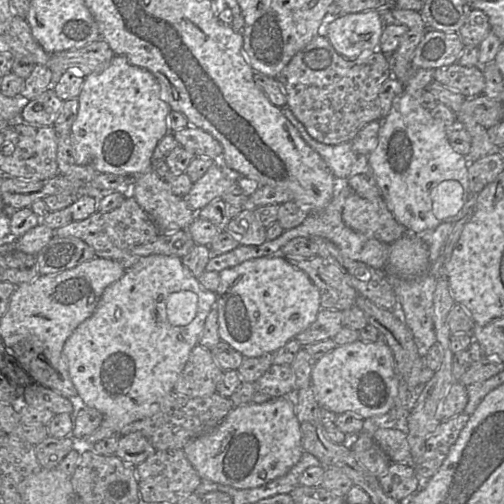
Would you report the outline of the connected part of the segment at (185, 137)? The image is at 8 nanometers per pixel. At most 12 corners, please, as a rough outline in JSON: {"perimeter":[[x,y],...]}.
{"perimeter":[[187,126],[173,133],[179,145],[221,161],[223,148],[208,132]]}

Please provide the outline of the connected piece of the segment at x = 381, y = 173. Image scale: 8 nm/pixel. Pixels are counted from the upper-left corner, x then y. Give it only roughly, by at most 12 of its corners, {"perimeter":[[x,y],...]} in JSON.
{"perimeter":[[414,70],[368,156],[411,233],[470,216],[468,159]]}

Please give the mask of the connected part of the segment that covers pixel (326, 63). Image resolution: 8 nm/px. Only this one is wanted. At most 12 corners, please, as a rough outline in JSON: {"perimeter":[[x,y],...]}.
{"perimeter":[[318,34],[276,79],[322,144],[380,120],[380,51],[346,59]]}

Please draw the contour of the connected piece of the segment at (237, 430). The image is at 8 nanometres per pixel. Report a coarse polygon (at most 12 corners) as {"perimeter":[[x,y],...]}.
{"perimeter":[[293,395],[234,407],[184,448],[202,480],[251,489],[304,453]]}

